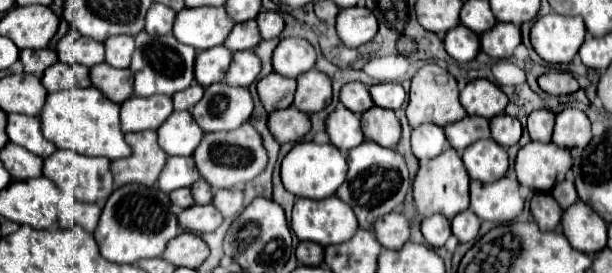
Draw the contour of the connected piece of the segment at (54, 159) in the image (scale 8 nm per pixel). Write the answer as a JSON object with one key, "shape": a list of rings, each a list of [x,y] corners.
{"shape":[[[58,149],[56,153],[48,155],[44,159],[42,173],[54,181],[54,185],[60,190],[60,201],[56,205],[58,209],[58,226],[61,229],[69,229],[76,225],[74,213],[78,203],[94,203],[100,207],[100,215],[104,201],[110,197],[114,191],[112,187],[112,173],[110,173],[110,159],[106,157],[95,157],[74,153],[74,151],[62,151]]]}

